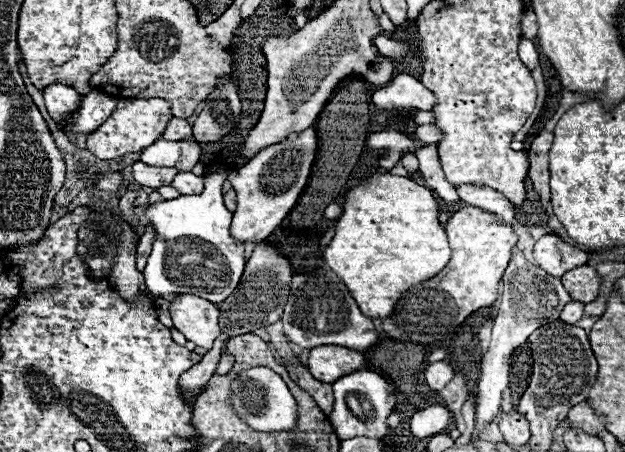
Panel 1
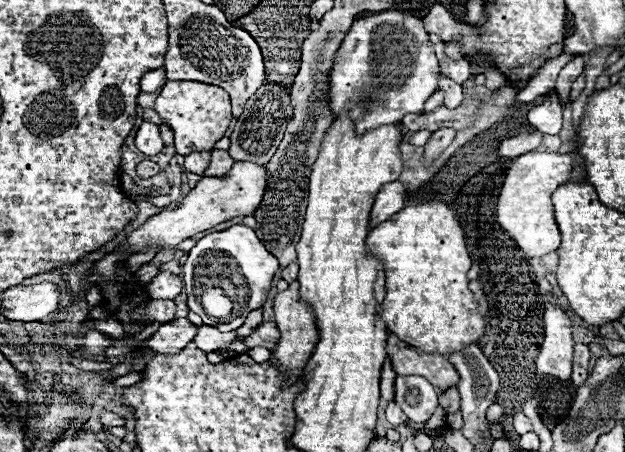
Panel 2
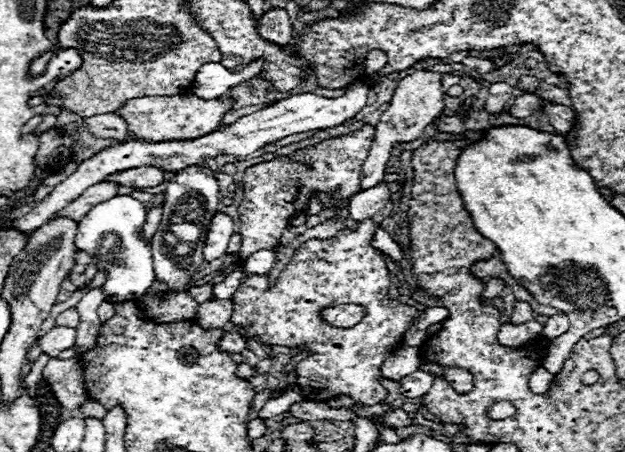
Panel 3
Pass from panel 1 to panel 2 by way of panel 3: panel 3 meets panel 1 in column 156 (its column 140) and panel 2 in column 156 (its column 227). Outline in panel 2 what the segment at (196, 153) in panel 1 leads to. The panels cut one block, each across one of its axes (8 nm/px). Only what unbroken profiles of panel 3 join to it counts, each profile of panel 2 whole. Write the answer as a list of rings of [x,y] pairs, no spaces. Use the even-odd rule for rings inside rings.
[[[142,122],[142,126],[136,132],[134,144],[136,144],[138,152],[142,152],[146,156],[156,156],[164,148],[158,126],[156,124],[150,124],[150,122]]]

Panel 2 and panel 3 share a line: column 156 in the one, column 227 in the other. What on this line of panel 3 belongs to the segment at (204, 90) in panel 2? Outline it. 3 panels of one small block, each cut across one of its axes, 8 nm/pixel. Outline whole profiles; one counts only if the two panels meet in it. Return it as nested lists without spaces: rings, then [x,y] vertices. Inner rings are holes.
[[[176,94],[176,96],[146,96],[130,100],[116,114],[124,116],[128,122],[128,132],[132,140],[146,142],[164,142],[164,140],[192,140],[196,136],[204,136],[222,126],[222,118],[228,110],[232,110],[232,98],[216,98],[216,100],[198,100],[198,96]]]

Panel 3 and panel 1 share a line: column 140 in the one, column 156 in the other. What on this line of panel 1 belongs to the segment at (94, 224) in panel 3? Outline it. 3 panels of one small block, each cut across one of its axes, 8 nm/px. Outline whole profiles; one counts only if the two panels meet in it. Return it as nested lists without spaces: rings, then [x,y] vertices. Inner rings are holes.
[[[228,170],[204,176],[206,188],[200,196],[178,196],[146,206],[146,216],[156,228],[156,240],[144,270],[146,286],[154,296],[190,292],[212,304],[228,298],[244,272],[244,242],[230,236],[232,212],[222,202],[222,184]],[[178,218],[178,220],[174,220]]]

